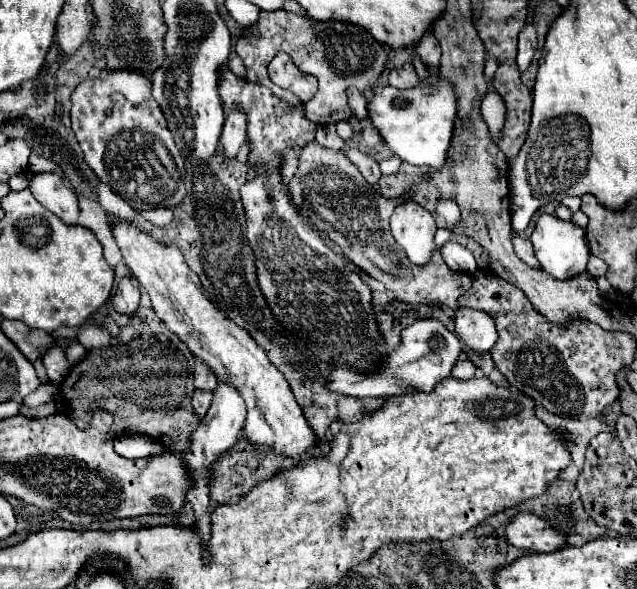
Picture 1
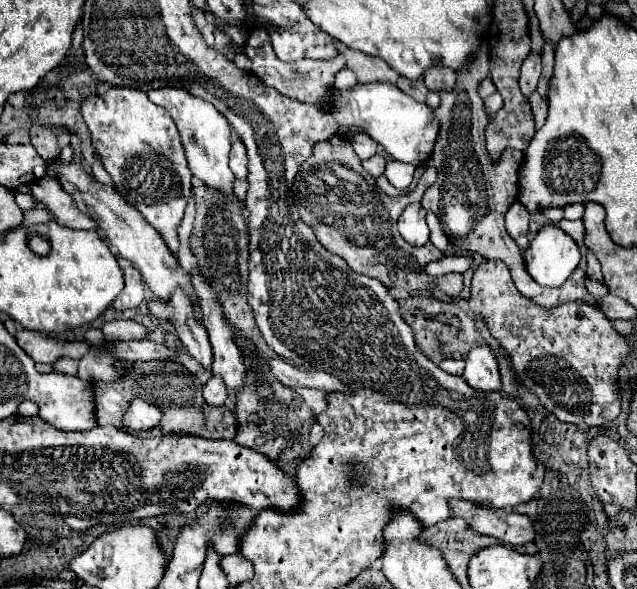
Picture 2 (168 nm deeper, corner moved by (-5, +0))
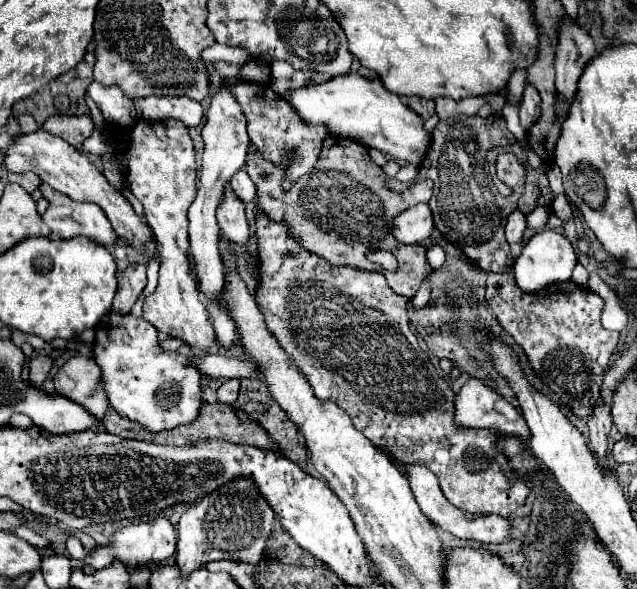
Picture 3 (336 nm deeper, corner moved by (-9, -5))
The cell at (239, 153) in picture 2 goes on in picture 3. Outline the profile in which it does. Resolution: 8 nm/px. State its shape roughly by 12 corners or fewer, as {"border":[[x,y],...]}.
{"border":[[245,170],[231,178],[233,192],[243,204],[255,200],[255,186]]}

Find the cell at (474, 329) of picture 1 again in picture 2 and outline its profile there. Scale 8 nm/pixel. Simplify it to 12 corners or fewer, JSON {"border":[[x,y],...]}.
{"border":[[487,343],[473,345],[463,371],[479,391],[499,391],[497,359]]}

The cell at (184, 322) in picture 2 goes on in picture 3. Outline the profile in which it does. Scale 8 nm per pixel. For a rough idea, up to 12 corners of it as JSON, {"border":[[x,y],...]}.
{"border":[[139,120],[119,132],[127,188],[161,258],[143,318],[211,350],[189,260],[197,192],[187,126]]}

